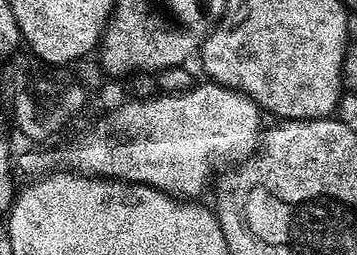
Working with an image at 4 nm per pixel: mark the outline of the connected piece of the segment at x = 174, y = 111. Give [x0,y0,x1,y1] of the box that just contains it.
[17,80,264,200]

